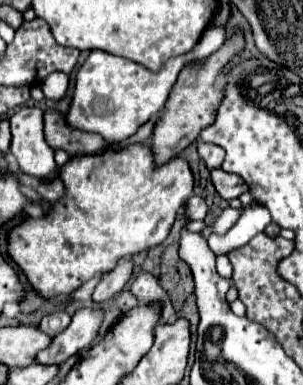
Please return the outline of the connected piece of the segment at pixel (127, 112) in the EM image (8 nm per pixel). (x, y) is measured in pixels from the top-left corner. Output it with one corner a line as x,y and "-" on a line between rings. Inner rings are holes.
225,28
212,29
203,33
192,51
168,59
168,63
164,63
160,71
150,71
134,61
128,61
124,57
114,57
104,51
92,51
76,75
76,89
74,89
72,107
68,113
68,125
74,129
100,133
110,145
116,145
132,137
140,125
144,125
152,115
162,111
180,69
192,59
206,58
222,46
226,39
-
102,107
104,107
104,113
102,113

